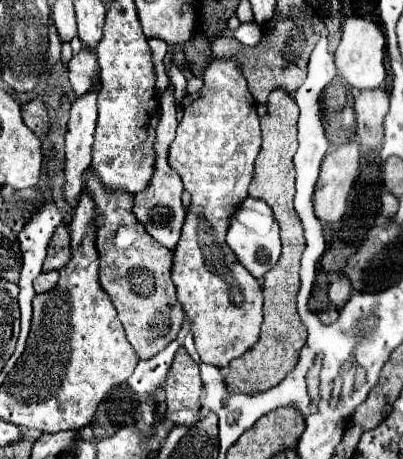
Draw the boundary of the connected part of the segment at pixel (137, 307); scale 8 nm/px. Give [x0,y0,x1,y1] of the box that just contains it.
[85,170,185,358]

